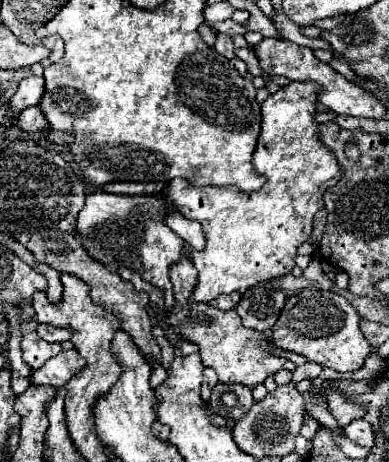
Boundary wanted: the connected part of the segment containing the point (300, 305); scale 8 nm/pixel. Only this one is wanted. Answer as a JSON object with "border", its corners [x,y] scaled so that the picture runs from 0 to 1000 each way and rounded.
{"border":[[[784,623],[743,641],[697,719],[712,753],[779,766],[789,779],[846,792],[866,805],[923,801],[954,762],[943,732],[923,714],[923,680],[913,667],[882,641],[815,623]]]}

